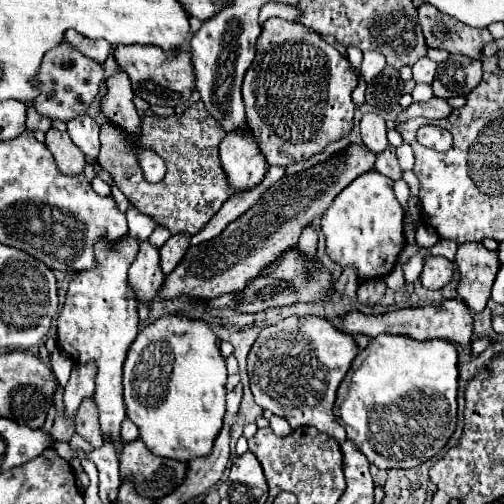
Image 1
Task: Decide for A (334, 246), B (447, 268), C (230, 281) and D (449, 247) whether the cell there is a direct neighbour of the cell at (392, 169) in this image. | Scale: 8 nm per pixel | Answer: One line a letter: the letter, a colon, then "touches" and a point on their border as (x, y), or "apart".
A: touches (384, 175)
B: apart
C: touches (375, 161)
D: apart

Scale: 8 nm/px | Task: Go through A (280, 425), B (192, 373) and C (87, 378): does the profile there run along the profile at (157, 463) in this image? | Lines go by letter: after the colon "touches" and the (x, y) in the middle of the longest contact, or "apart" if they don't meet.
A: apart
B: touches (158, 454)
C: apart

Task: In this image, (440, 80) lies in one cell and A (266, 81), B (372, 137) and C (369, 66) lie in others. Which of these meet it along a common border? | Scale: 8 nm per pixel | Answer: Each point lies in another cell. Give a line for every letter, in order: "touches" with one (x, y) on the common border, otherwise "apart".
A: apart
B: apart
C: apart

